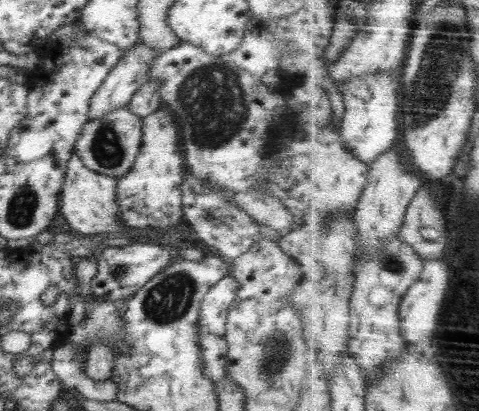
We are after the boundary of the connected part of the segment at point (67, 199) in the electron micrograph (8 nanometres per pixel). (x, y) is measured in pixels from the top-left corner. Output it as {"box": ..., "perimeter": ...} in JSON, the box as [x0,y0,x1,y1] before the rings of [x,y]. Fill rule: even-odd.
{"box":[61,152,125,236],"perimeter":[[[75,152],[68,160],[64,181],[61,187],[61,212],[70,230],[85,236],[95,234],[117,235],[125,231],[120,219],[116,188],[118,179],[89,170]]]}

